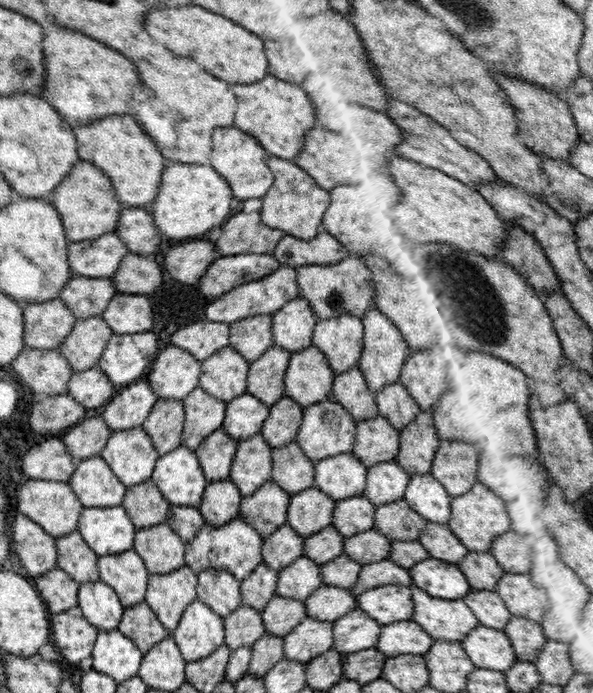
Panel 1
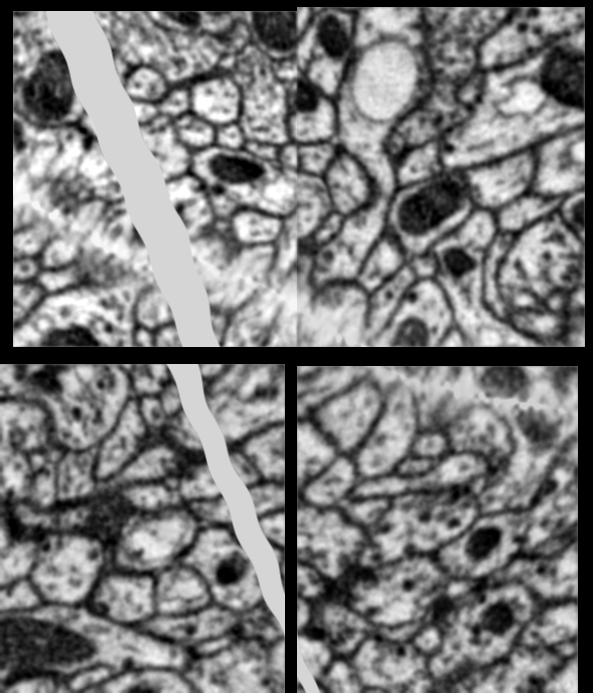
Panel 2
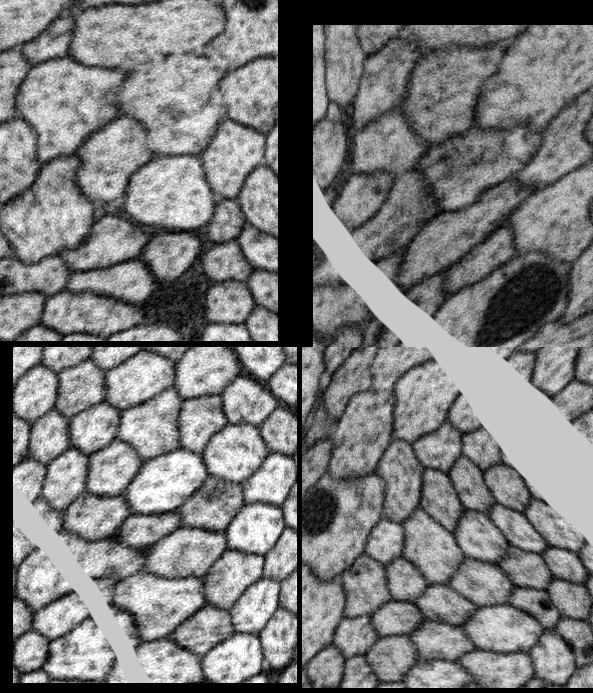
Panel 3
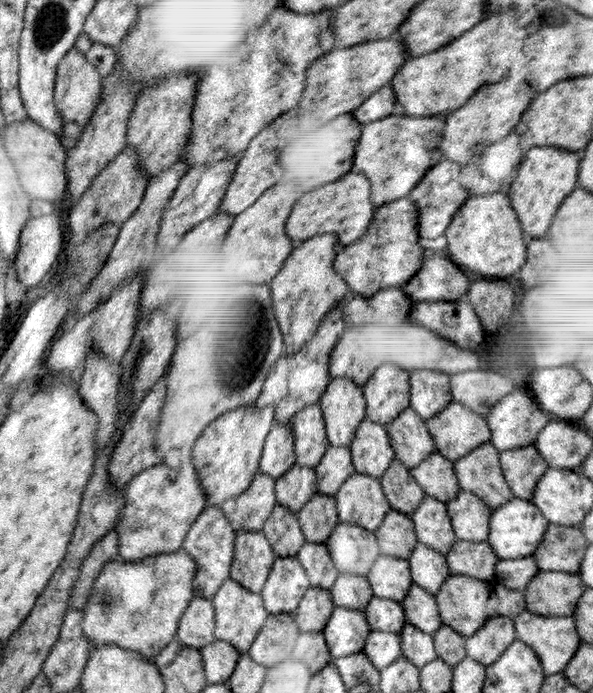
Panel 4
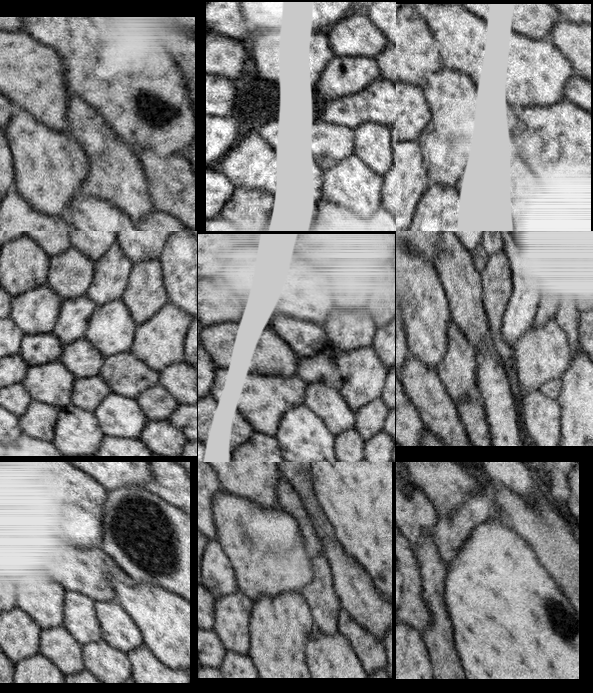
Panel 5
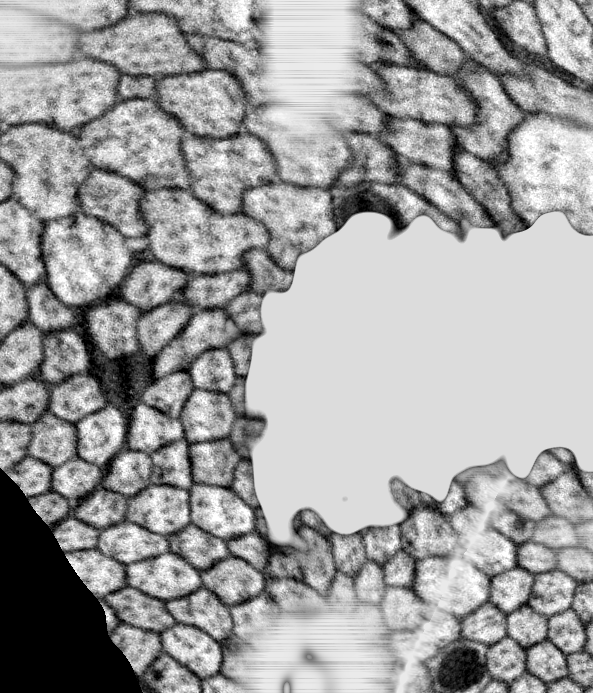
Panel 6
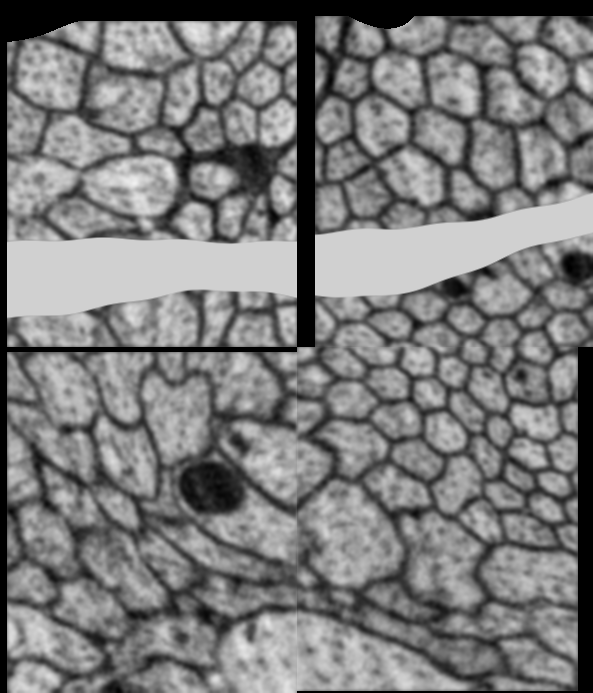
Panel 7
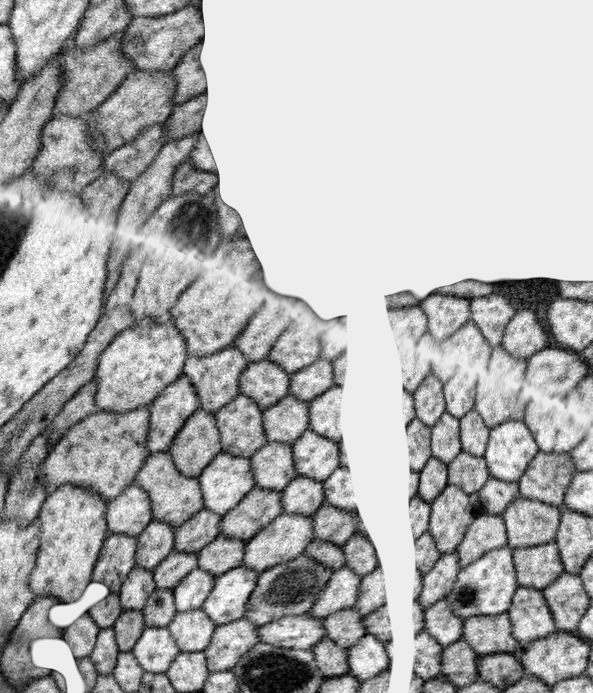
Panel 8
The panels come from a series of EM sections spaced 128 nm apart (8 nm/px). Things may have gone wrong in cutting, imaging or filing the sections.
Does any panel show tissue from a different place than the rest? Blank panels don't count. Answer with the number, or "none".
2

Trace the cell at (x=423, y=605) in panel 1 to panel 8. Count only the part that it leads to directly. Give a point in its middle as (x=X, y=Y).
(x=194, y=631)

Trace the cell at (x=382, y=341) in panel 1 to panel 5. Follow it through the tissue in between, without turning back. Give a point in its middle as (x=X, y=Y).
(x=79, y=622)

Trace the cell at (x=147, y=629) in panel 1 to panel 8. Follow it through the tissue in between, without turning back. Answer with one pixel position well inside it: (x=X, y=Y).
(x=567, y=600)

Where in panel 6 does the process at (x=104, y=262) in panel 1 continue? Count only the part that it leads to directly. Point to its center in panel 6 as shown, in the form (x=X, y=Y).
(x=19, y=356)

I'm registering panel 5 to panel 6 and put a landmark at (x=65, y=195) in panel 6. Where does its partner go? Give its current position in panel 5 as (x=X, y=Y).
(x=445, y=159)

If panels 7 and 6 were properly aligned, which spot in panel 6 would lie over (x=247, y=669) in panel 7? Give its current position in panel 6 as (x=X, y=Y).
(x=524, y=142)

